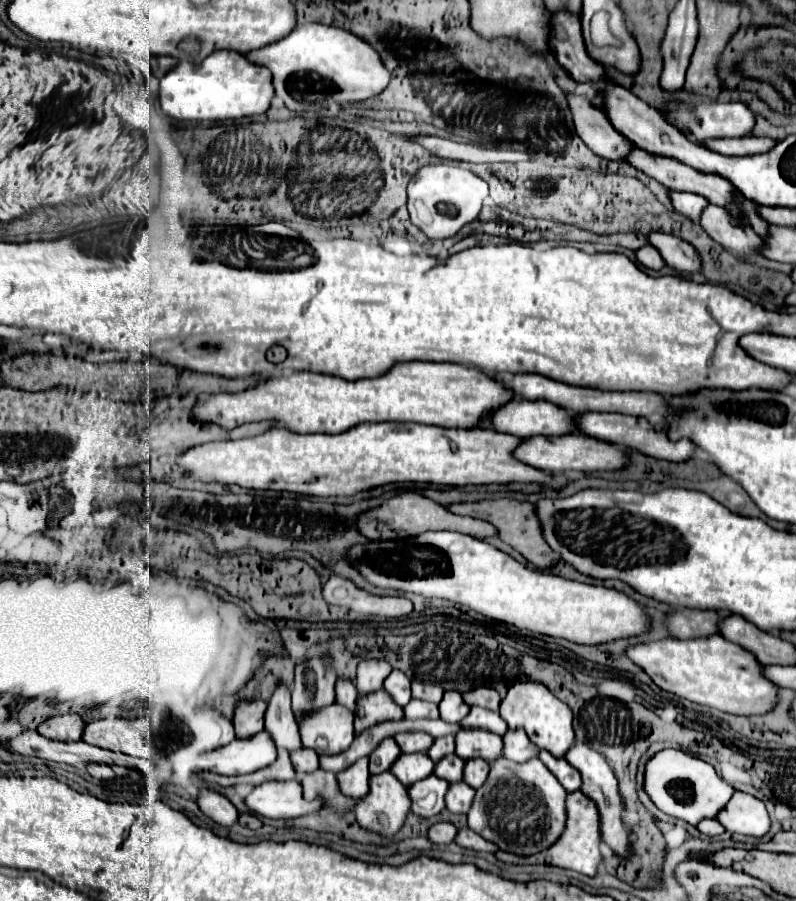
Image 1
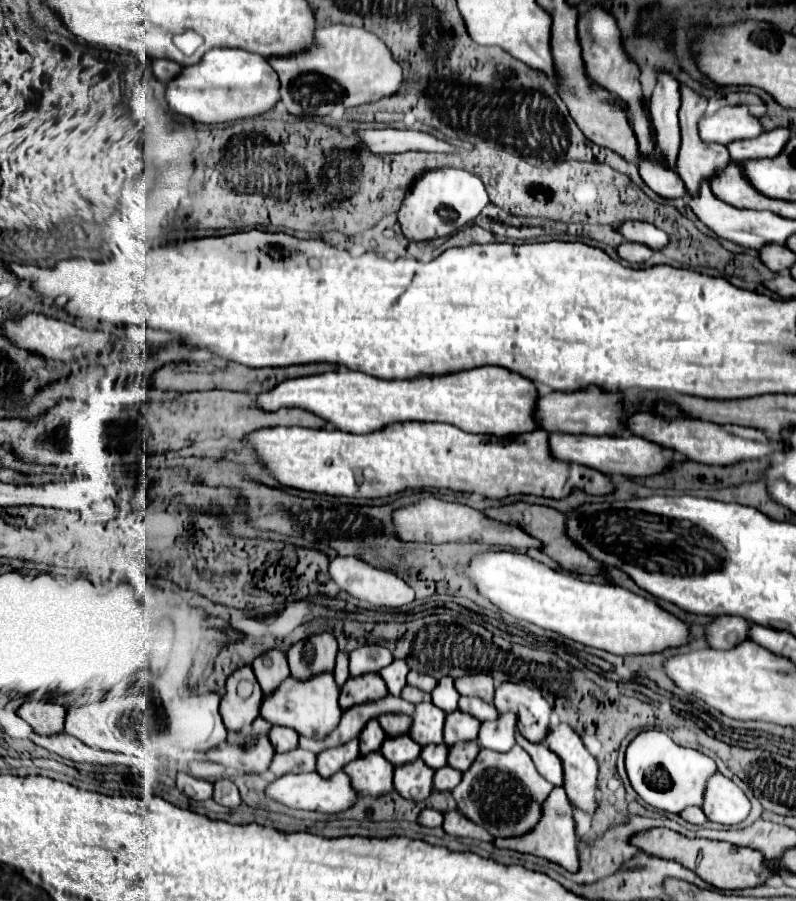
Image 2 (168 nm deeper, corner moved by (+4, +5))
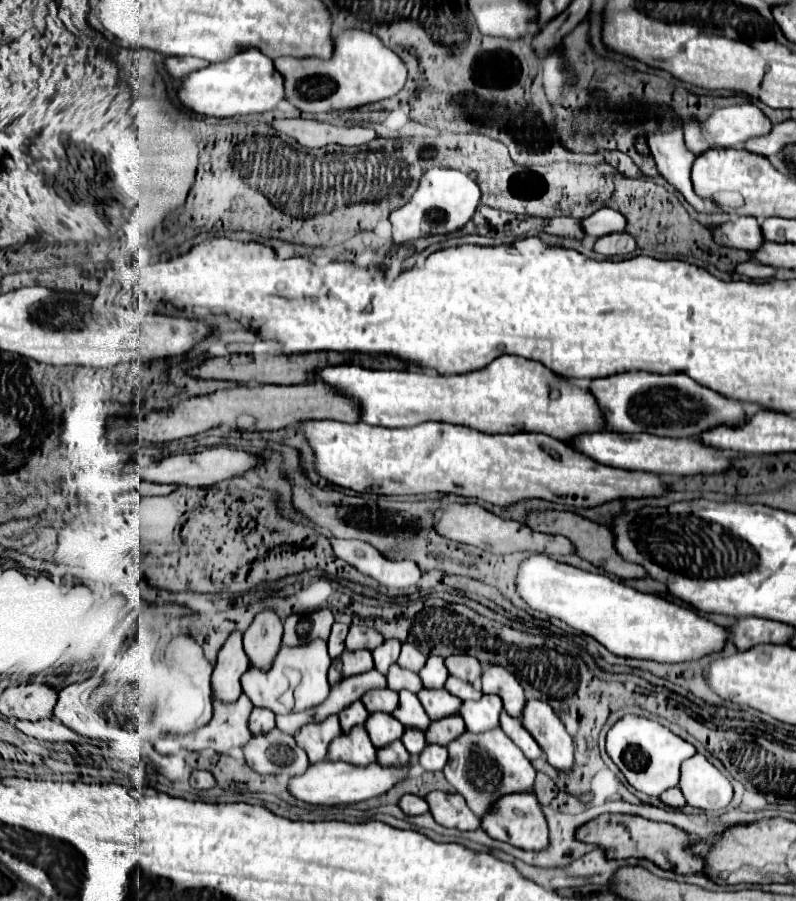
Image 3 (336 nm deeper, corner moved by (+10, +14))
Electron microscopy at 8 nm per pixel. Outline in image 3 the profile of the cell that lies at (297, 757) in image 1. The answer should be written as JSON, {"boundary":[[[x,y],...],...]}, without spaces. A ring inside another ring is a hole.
{"boundary":[[[254,707],[252,715],[250,715],[250,731],[254,735],[258,733],[268,733],[270,729],[276,727],[276,717],[270,709],[260,709],[260,707]]]}

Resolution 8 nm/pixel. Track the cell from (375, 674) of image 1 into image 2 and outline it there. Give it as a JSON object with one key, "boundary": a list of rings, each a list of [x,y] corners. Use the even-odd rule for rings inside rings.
{"boundary":[[[360,646],[350,652],[350,674],[360,676],[366,672],[380,672],[392,660],[394,656],[384,646]]]}

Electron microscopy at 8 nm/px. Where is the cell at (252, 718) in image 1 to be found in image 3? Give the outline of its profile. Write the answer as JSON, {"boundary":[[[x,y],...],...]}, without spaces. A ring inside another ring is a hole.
{"boundary":[[[232,633],[218,653],[218,663],[212,673],[212,697],[220,703],[234,703],[242,695],[240,677],[250,667],[250,661],[242,649],[242,635]]]}

